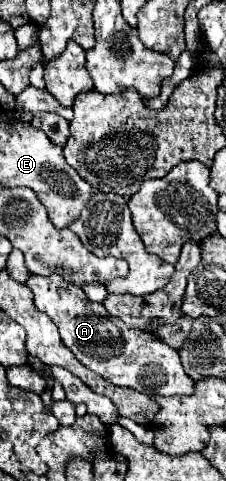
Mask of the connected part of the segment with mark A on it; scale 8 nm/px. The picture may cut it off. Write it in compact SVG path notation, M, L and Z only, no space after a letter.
M30 275L26 285L34 293L34 305L56 323L64 345L94 373L118 387L130 387L148 395L190 395L194 391L194 381L184 373L176 349L146 331L126 327L122 319L108 315L102 303L94 305L82 289L66 283L60 275Z

